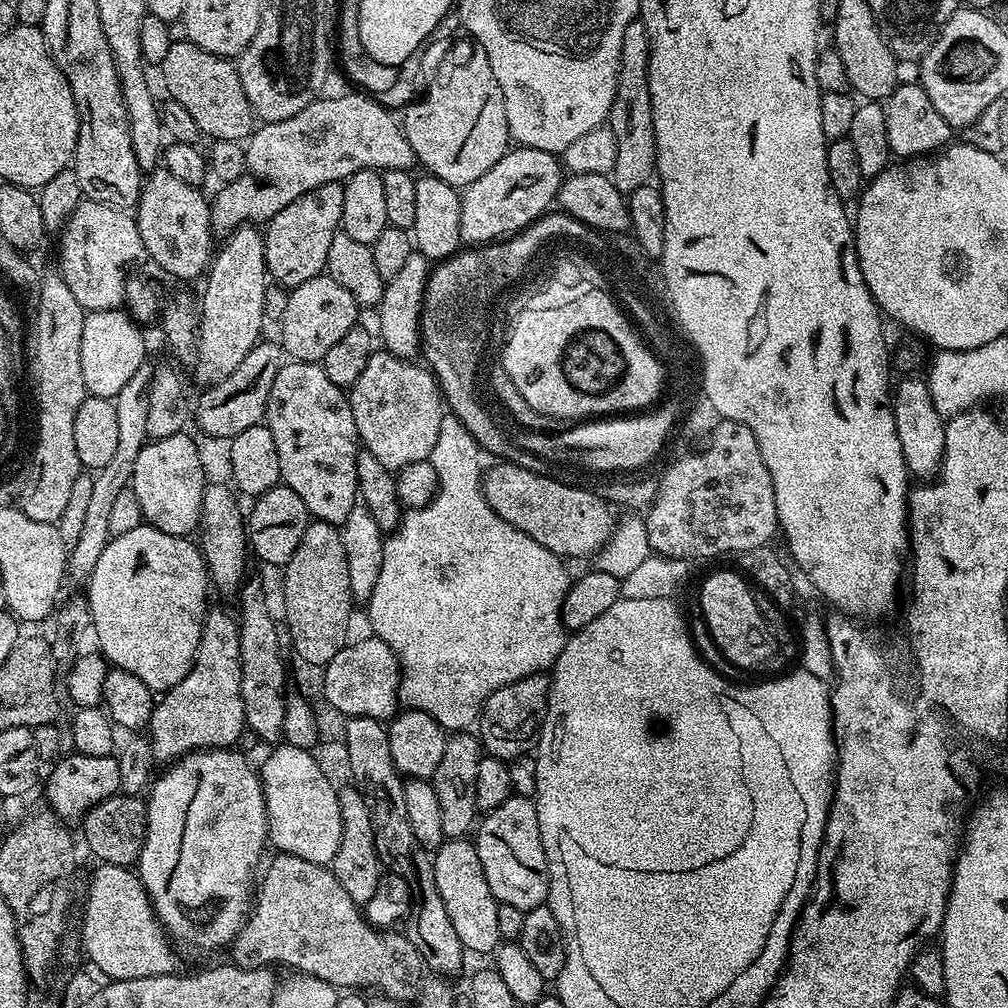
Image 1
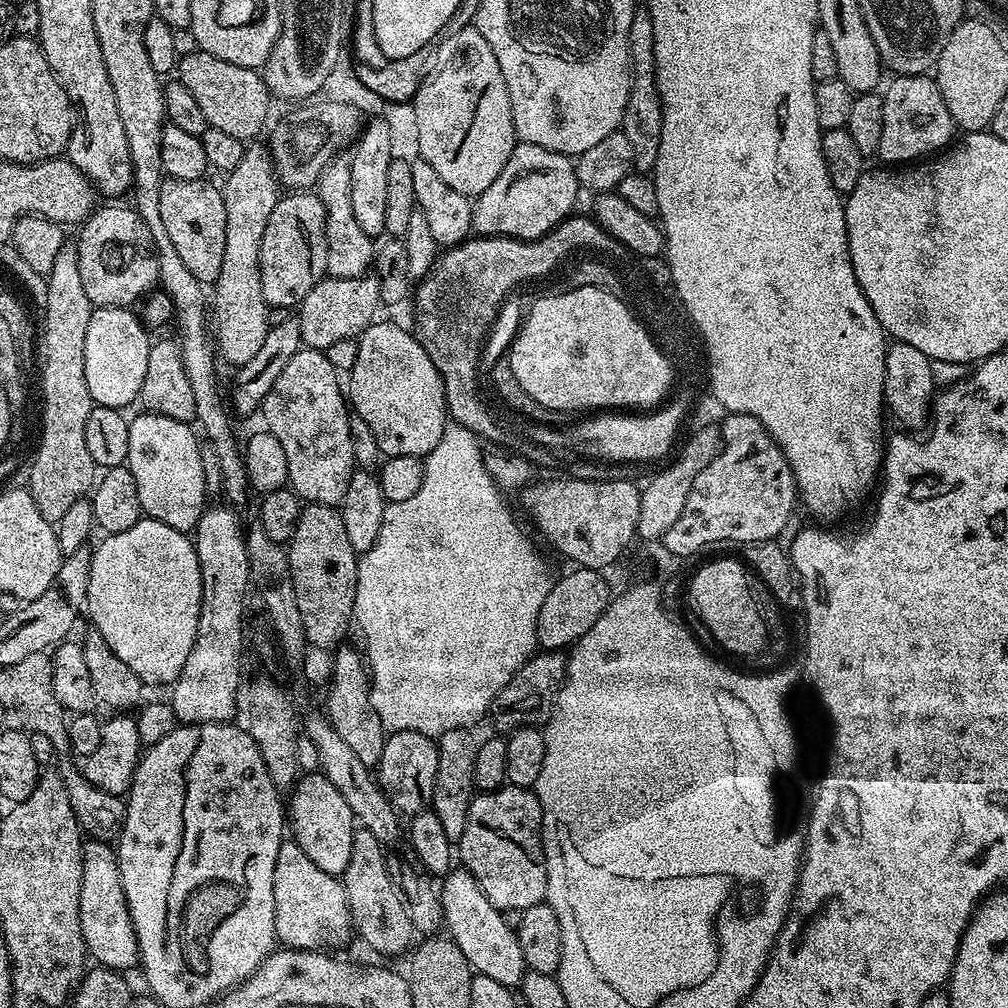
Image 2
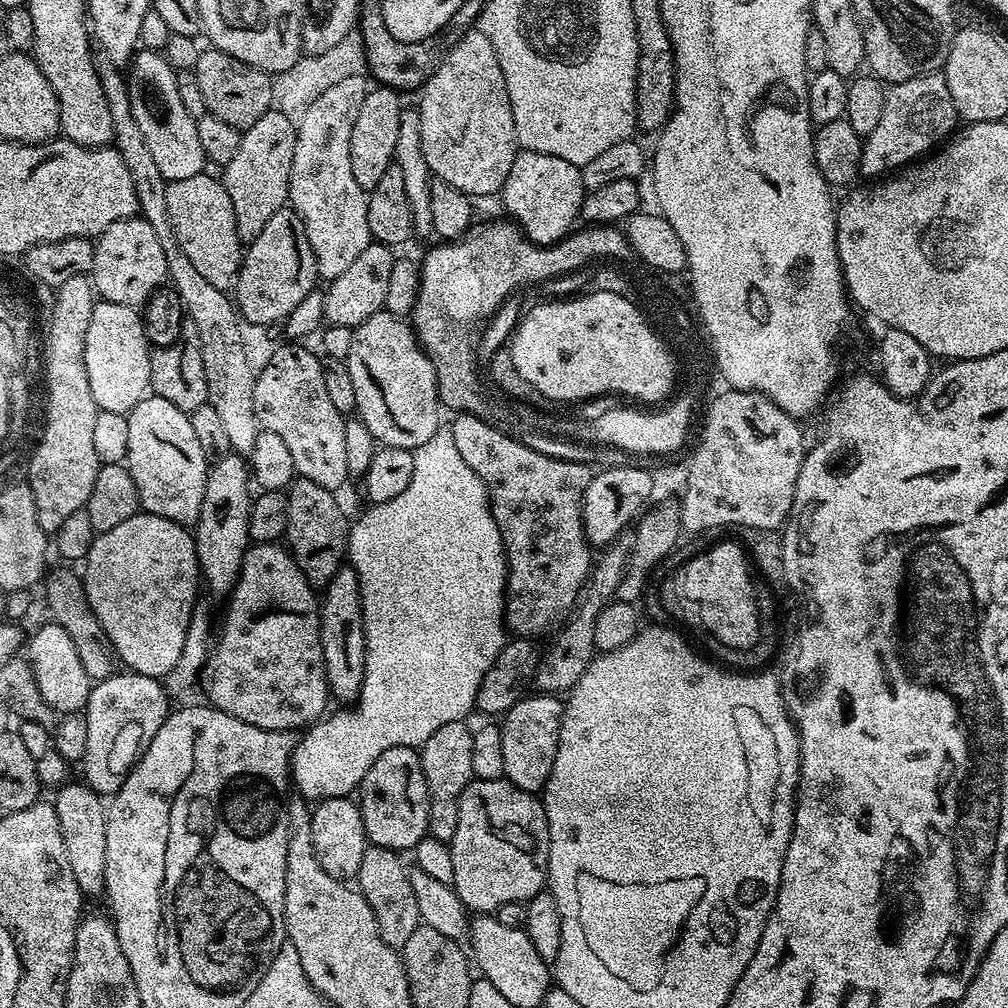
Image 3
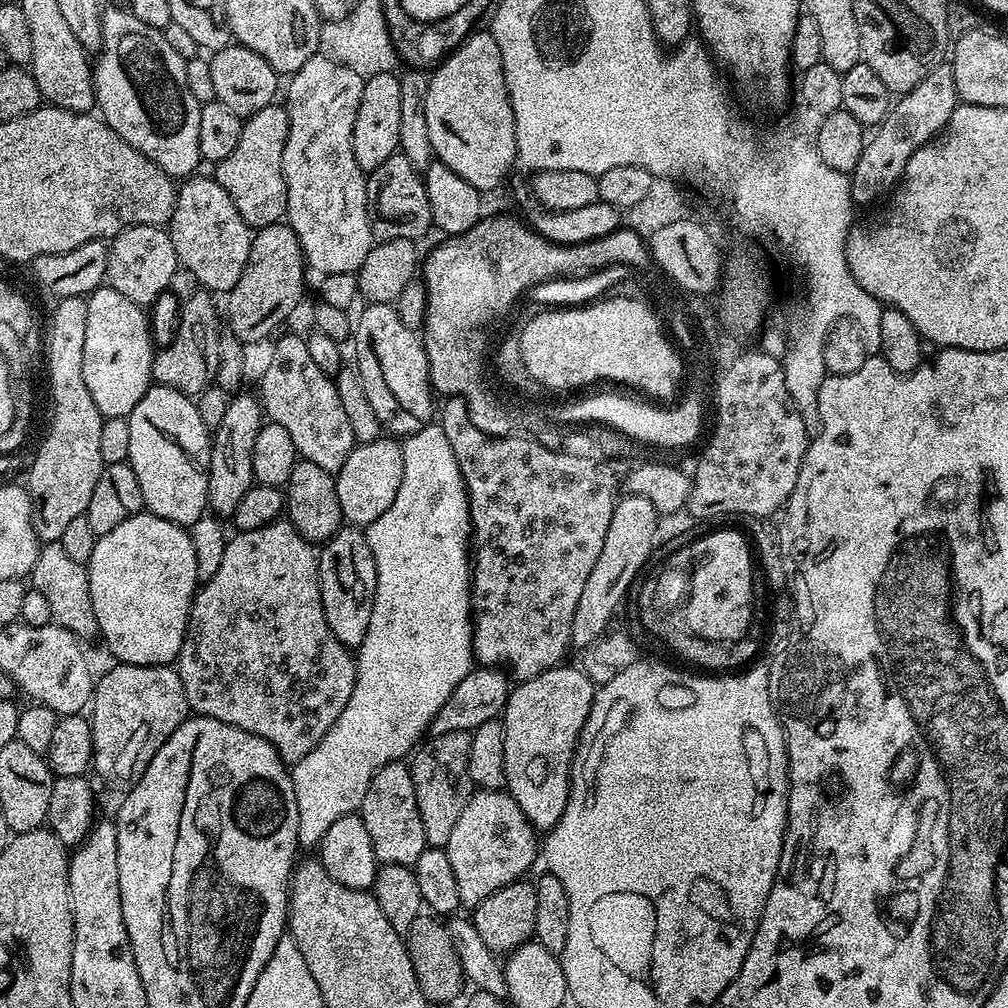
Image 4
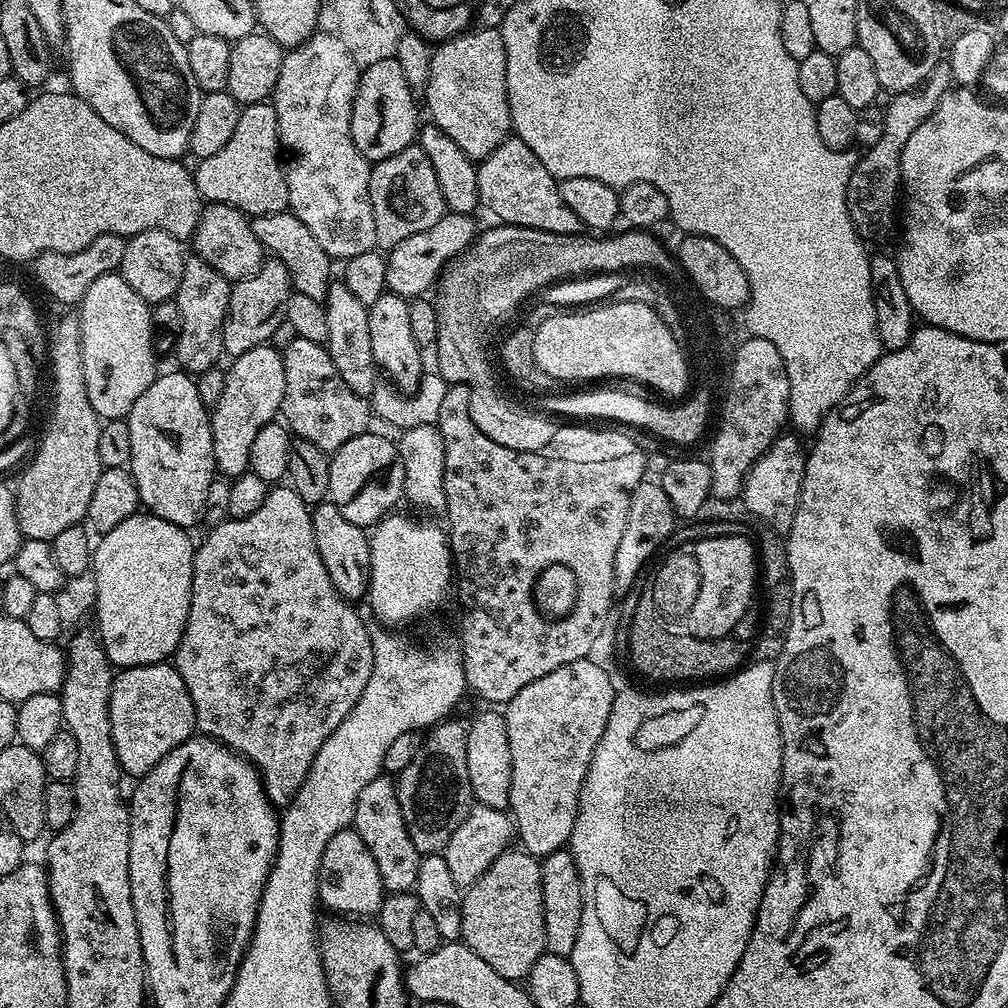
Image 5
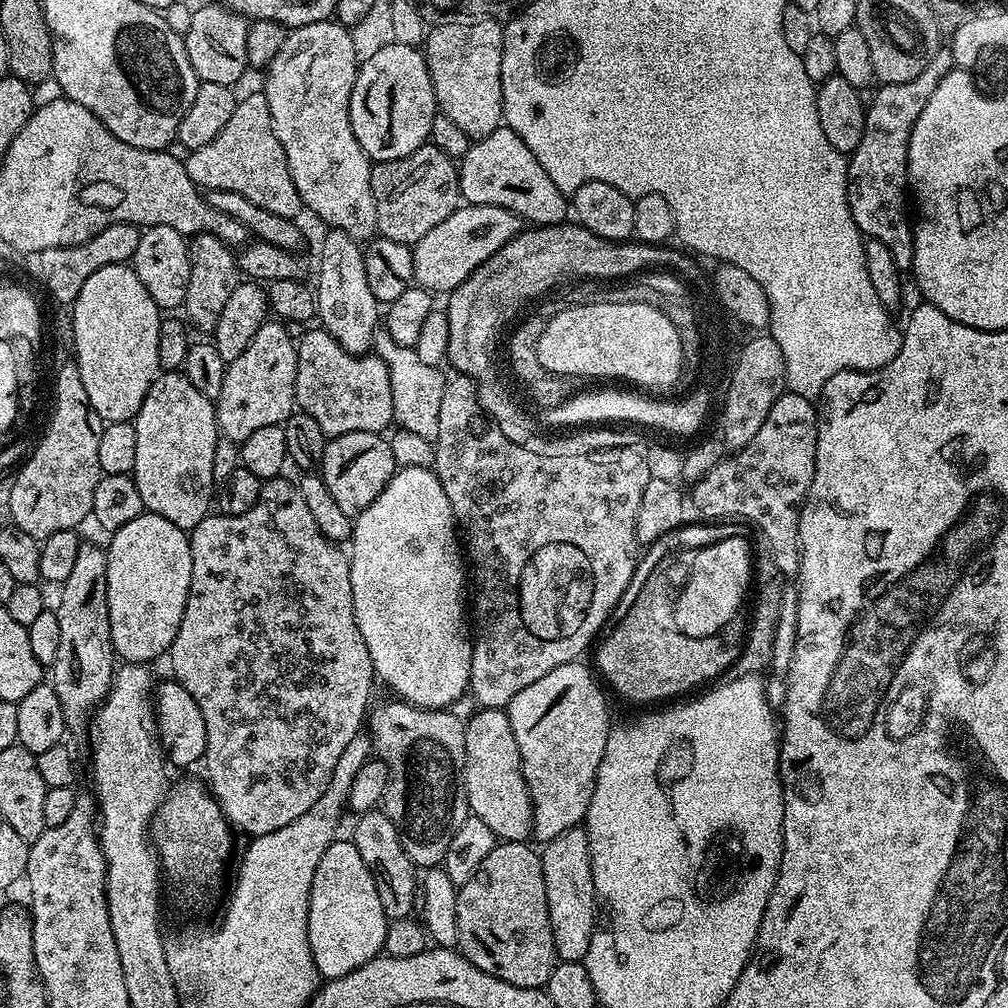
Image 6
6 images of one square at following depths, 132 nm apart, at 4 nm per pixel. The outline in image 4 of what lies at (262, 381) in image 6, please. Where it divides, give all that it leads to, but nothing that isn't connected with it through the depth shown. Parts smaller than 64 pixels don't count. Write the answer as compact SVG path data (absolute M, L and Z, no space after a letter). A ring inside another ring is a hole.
M243 392L229 399L226 418L222 418L212 436L208 471L208 508L220 518L231 518L234 510L238 510L238 502L242 502L242 494L246 494L246 490L250 490L254 483L252 451L254 438L258 438L258 430L262 423L262 405L253 393L251 396L250 393Z

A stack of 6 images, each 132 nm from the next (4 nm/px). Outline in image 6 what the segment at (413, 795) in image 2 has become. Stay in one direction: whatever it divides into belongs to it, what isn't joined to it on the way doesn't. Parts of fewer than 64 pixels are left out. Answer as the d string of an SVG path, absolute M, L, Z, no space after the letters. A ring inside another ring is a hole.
M382 810L361 812L357 820L360 821L357 822L356 829L350 833L350 839L358 846L362 862L366 862L370 874L376 879L382 910L389 921L409 919L413 915L412 907L418 891L418 869L406 854L394 822L390 822L390 818Z

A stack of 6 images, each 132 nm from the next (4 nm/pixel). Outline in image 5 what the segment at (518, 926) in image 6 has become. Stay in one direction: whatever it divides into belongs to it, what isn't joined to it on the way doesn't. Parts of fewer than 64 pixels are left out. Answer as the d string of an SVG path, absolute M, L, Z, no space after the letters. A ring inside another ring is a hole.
M523 850L503 852L463 893L460 940L502 978L523 981L546 949L540 860Z

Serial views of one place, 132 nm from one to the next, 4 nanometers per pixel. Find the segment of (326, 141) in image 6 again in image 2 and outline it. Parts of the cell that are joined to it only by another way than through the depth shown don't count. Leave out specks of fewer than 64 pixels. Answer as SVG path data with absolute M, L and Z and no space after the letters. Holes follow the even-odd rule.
M337 155L329 161L327 168L315 183L314 191L326 210L327 275L338 278L358 278L373 267L374 240L366 234L366 230L362 230L362 226L358 226L358 218L354 218L354 209L350 206L349 157L342 155Z

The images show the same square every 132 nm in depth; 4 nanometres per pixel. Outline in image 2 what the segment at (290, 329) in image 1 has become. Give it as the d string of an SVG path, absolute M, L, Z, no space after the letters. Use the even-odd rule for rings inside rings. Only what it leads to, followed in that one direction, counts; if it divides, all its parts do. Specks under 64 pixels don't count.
M375 274L358 278L328 276L320 280L298 305L300 342L305 348L327 350L334 342L359 337L360 333L377 319L376 311L382 308L380 283Z

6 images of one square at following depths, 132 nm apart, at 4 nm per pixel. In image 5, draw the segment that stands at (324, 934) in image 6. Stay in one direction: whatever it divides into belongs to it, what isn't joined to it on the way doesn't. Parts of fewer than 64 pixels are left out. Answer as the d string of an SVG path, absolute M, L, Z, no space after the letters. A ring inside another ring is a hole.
M346 827L330 842L326 842L326 850L322 850L320 869L318 870L319 903L329 908L329 913L339 914L344 918L372 918L384 905L384 883L382 874L378 874L378 866L374 863L374 854L370 854L366 842L351 827Z

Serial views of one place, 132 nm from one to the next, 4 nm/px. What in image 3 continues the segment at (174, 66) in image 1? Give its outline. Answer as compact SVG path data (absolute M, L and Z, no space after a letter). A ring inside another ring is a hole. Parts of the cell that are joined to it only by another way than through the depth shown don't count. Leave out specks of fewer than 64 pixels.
M205 47L194 71L208 112L222 118L222 122L230 122L230 126L241 130L254 126L254 122L272 108L272 76L222 50Z

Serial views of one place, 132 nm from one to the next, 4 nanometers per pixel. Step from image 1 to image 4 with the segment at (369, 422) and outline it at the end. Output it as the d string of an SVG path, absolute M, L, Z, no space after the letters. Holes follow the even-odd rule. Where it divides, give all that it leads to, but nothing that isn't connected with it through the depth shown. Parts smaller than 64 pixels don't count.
M368 304L360 320L354 324L354 341L356 340L356 361L354 367L360 374L360 381L366 390L366 398L370 398L370 406L374 406L374 414L378 414L381 425L388 428L393 437L403 438L422 430L427 424L433 423L434 389L428 378L428 359L424 353L421 337L411 332L398 318L392 304Z

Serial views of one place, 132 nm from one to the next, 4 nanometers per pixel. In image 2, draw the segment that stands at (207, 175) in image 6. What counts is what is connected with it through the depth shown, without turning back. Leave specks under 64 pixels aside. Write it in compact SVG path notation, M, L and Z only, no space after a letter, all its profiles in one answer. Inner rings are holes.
M260 142L245 147L242 162L227 173L225 180L228 181L222 184L222 191L226 206L226 250L222 253L222 270L218 270L214 285L216 296L214 292L210 316L214 321L214 342L219 355L224 355L233 366L239 366L250 362L250 358L262 350L262 342L266 342L270 327L269 306L262 298L260 251L266 222L270 222L270 214L282 192L278 187L272 153Z

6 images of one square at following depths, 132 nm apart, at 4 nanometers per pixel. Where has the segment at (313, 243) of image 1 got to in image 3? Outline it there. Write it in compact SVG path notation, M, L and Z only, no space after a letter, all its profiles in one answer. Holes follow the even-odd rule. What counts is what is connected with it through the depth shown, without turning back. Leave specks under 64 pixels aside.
M285 206L266 222L262 234L243 249L240 275L234 285L234 303L239 315L252 324L280 324L317 287L316 259L306 238L306 226L291 206Z

